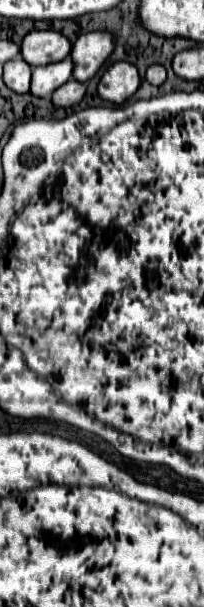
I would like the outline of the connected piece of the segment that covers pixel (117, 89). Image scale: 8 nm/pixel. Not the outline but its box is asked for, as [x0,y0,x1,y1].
[99,61,139,103]

